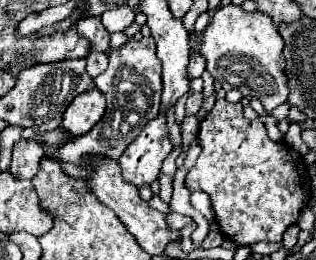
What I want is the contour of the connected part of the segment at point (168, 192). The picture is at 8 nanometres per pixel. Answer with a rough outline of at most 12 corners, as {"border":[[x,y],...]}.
{"border":[[174,148],[163,161],[158,180],[159,197],[170,203],[176,159]]}

